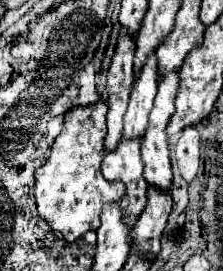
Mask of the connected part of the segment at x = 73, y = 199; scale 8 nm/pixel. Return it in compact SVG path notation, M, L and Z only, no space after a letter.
M100 98L94 104L88 106L74 106L64 114L64 128L56 136L52 144L52 154L46 160L44 166L36 170L36 204L40 216L50 224L58 236L62 236L66 242L78 240L86 230L96 230L100 226L100 210L106 202L120 202L124 196L124 184L120 182L108 182L100 174L100 156L104 154L104 138L106 138L106 112L108 102Z

